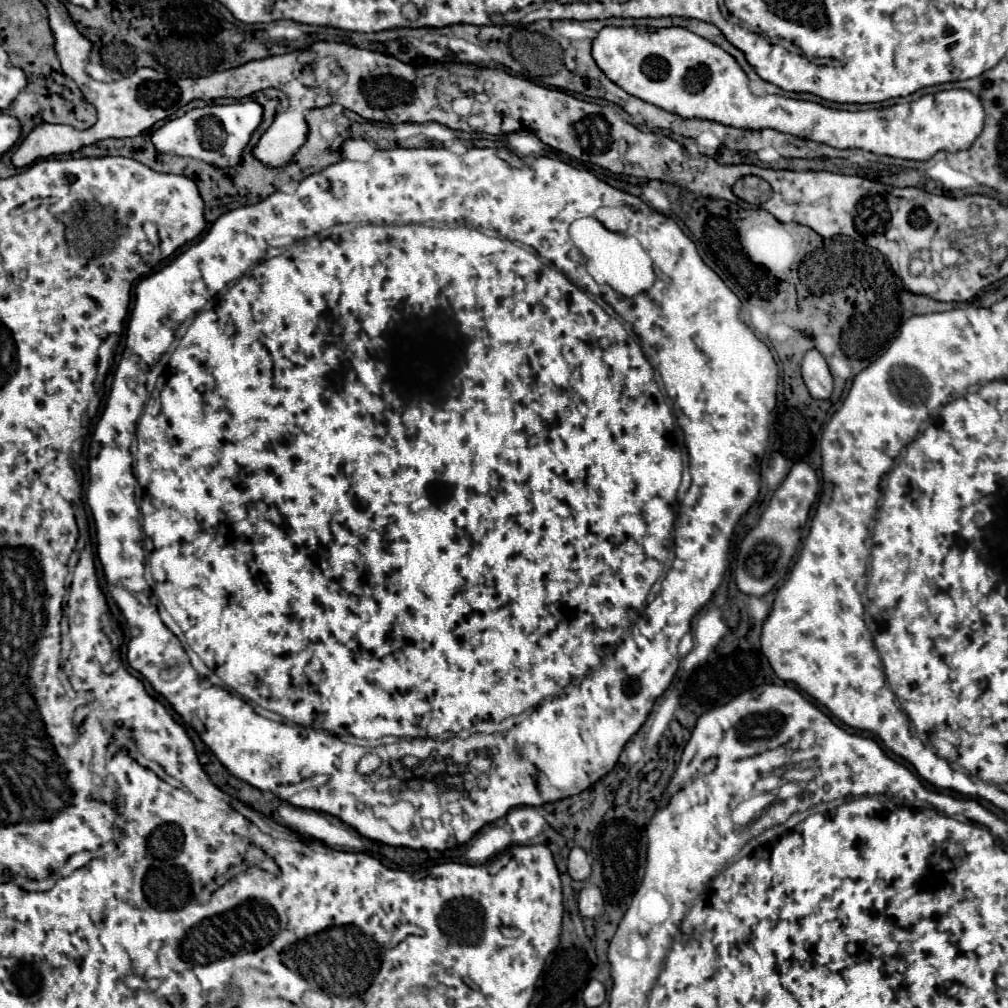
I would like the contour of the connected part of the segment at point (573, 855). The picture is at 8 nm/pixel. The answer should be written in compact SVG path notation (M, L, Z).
M573 847L569 853L567 871L575 881L585 881L591 875L591 863L587 861L587 855L581 847Z

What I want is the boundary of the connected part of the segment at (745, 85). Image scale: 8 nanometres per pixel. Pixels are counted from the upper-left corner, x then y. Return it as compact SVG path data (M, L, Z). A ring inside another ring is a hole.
M603 27L597 31L597 37L593 39L591 55L597 63L597 67L623 91L629 95L635 95L651 105L657 105L669 113L681 115L681 117L695 117L695 119L709 119L717 121L729 127L739 129L775 129L787 135L795 135L801 139L811 139L817 143L825 143L835 149L863 149L871 151L875 155L889 155L899 159L915 159L915 161L927 161L937 151L961 151L971 147L971 143L979 137L983 131L983 105L979 103L979 97L973 95L967 89L951 89L951 91L939 91L935 95L923 95L917 101L893 105L893 107L881 107L881 109L869 109L869 111L839 111L829 109L813 101L801 101L791 99L783 95L763 95L757 97L749 89L749 79L737 59L723 51L719 45L683 29L683 27Z

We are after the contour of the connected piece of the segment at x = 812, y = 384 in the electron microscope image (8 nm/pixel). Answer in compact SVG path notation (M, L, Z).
M811 349L805 353L801 373L803 373L803 381L809 389L809 395L813 399L829 399L831 397L833 377L827 367L827 361L823 359L823 355L817 349Z

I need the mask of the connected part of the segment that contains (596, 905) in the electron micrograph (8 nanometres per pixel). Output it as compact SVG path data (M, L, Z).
M587 885L579 893L579 913L583 917L591 917L591 919L601 917L605 913L605 899L597 885Z

